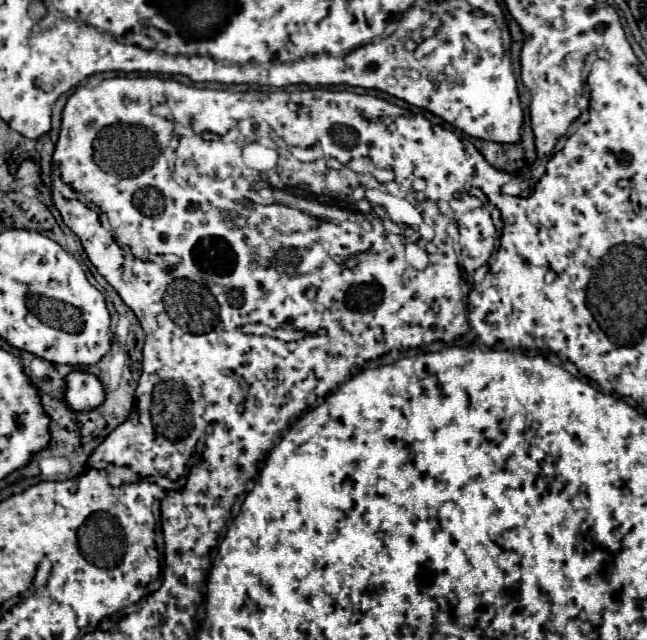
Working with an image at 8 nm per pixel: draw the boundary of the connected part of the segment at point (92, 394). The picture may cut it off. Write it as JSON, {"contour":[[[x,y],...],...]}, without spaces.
{"contour":[[[72,372],[66,376],[66,384],[68,384],[68,390],[64,394],[64,400],[66,404],[70,404],[70,408],[86,412],[102,406],[104,386],[96,376],[86,372]]]}

